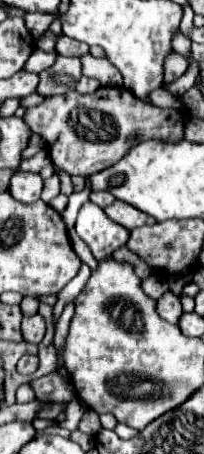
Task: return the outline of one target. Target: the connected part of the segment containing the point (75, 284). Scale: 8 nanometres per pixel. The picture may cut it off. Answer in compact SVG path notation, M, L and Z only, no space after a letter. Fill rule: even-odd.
M82 263L80 273L78 273L62 291L58 291L58 295L56 295L56 297L58 297L58 301L56 301L56 305L54 305L54 317L56 317L56 319L62 315L66 303L68 303L68 301L74 301L74 299L78 297L78 293L80 293L82 287L88 283L88 279L90 279L90 269L88 269L88 265Z

